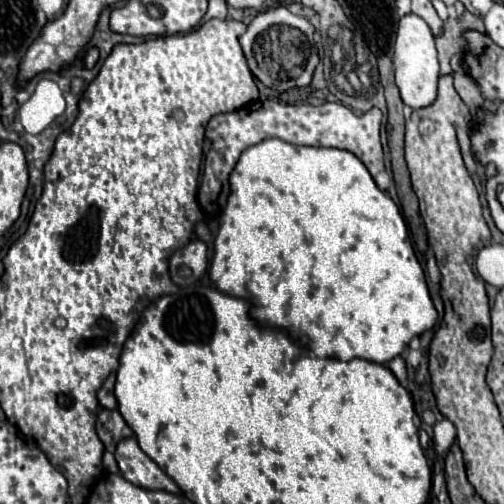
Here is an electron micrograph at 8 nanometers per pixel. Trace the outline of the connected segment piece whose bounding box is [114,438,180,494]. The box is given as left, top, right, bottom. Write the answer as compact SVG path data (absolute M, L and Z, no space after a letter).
M136 438L120 440L116 446L116 462L120 466L122 476L134 486L148 490L166 490L172 494L180 494L176 482L162 470L154 460L150 460L138 446Z

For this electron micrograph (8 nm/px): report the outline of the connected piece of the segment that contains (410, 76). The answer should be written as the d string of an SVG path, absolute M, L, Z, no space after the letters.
M406 14L400 18L394 46L394 68L396 68L396 86L400 88L404 104L408 104L410 108L424 108L434 102L440 76L438 52L430 26L416 14Z

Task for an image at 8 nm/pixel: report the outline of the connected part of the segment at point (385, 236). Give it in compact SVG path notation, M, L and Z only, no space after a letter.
M268 138L262 140L256 146L250 146L242 152L238 164L234 166L230 174L230 194L226 208L220 216L220 228L218 236L214 240L214 258L210 264L210 278L216 284L216 288L224 294L232 294L236 298L246 298L254 302L252 318L266 324L280 328L288 332L290 336L306 342L306 346L312 350L314 356L330 356L338 360L352 360L352 358L364 358L376 364L386 364L394 356L398 356L408 342L414 336L420 336L426 330L432 330L436 324L436 308L430 300L424 270L414 254L412 240L406 228L406 222L394 204L394 200L382 192L374 178L370 176L368 168L362 164L358 156L354 156L348 150L340 148L324 148L324 146L294 146L290 142L284 142L280 138Z

